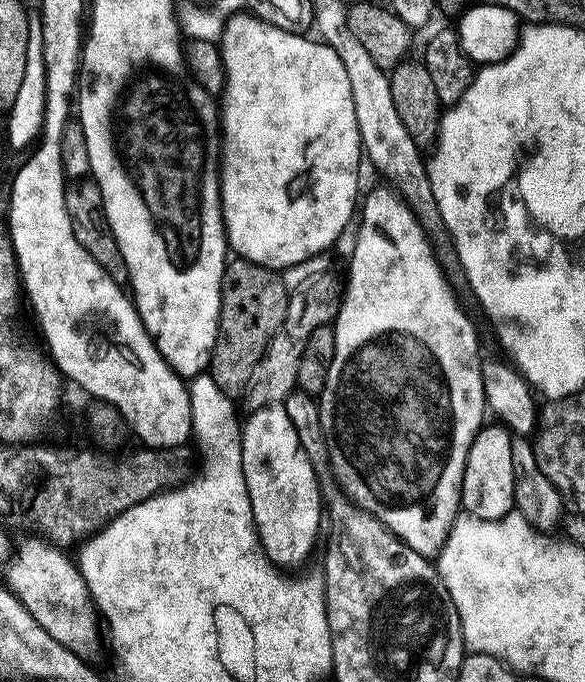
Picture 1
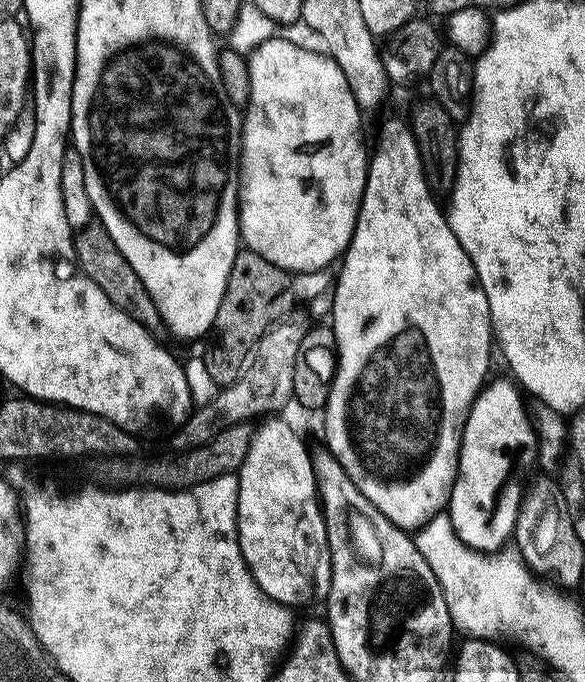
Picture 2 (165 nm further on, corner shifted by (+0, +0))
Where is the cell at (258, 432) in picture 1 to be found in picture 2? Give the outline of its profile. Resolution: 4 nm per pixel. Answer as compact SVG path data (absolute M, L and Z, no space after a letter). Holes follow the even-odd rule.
M268 418L263 421L261 428L257 427L252 435L250 450L242 462L238 473L238 502L236 503L236 538L240 541L240 553L258 586L263 590L264 595L271 600L278 601L279 604L286 604L292 610L298 609L299 604L308 604L312 599L323 601L327 597L328 591L332 589L332 553L328 551L328 528L324 525L324 512L321 501L318 499L318 489L316 487L317 469L312 468L312 460L308 457L308 448L304 445L304 440L280 418Z

